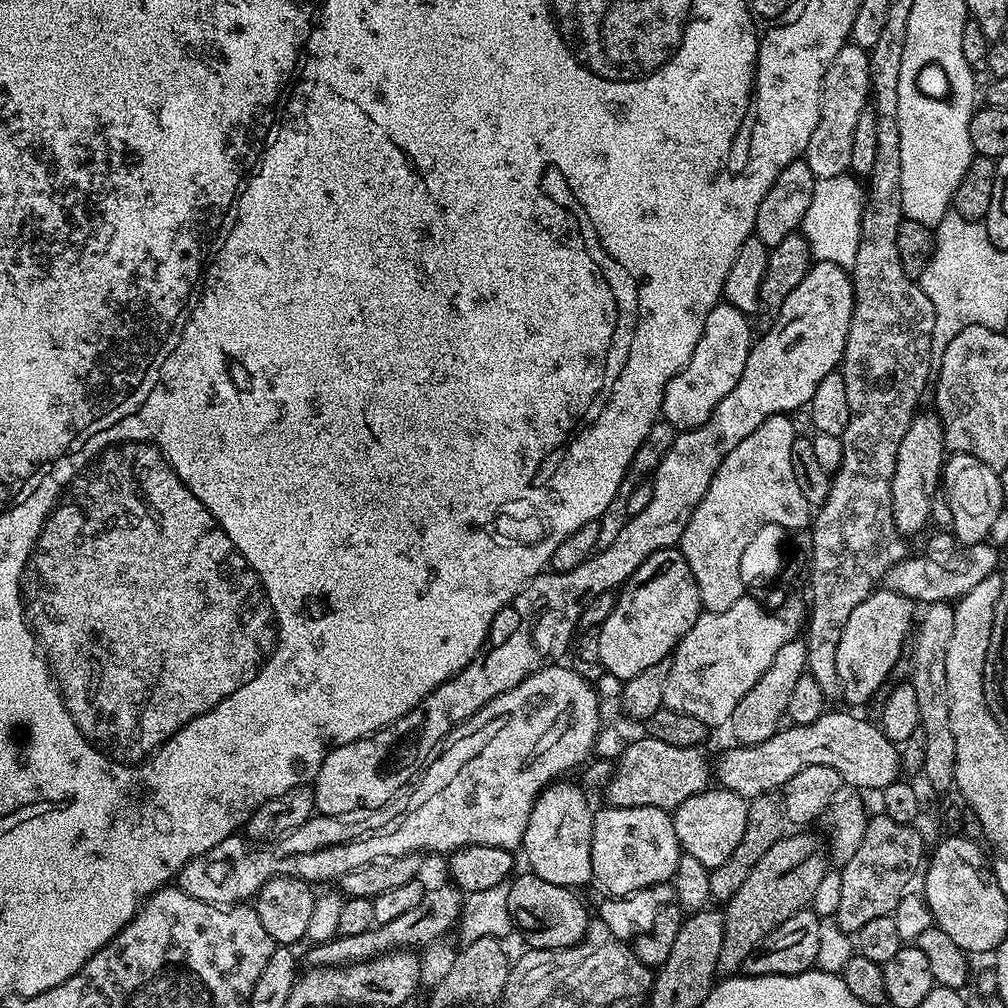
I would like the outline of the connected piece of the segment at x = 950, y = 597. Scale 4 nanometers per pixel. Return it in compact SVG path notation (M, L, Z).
M995 543L969 544L963 551L961 556L950 557L948 564L943 564L940 560L927 560L924 556L909 554L885 574L882 581L883 587L902 594L907 600L913 602L921 600L921 605L924 606L955 602L970 590L974 590L978 582L992 576L999 569L996 567L1000 564L1001 549Z

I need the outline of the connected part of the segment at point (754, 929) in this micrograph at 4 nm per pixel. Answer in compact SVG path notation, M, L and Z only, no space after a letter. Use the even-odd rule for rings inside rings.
M786 834L774 843L761 861L750 870L741 889L725 903L722 945L718 952L717 977L727 978L743 969L746 957L760 944L766 934L786 918L803 911L828 871L828 856L812 834Z

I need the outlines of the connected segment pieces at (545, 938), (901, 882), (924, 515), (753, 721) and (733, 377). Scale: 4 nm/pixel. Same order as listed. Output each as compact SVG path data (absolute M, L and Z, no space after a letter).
M530 870L525 871L525 876L518 876L508 884L509 914L525 945L528 948L569 948L579 942L588 929L590 913L571 892L573 889L556 882L546 882L546 878L538 878Z
M883 814L869 819L862 846L858 846L854 858L839 869L842 894L834 917L842 931L855 934L866 922L895 912L898 902L909 891L912 875L921 871L926 856L924 840L916 830L913 825L899 824Z
M932 410L917 411L910 426L906 426L906 434L902 434L902 442L898 446L898 462L894 462L894 478L890 486L892 513L896 530L901 536L912 538L915 532L929 527L932 499L938 495L942 484L945 459L944 431L939 416Z
M803 639L786 642L786 646L782 646L782 650L774 654L774 662L766 666L766 674L762 674L762 678L758 678L758 682L754 682L754 686L750 686L746 694L742 694L742 702L734 706L734 714L730 721L732 736L736 739L733 741L740 744L757 744L766 742L766 738L780 731L788 710L790 694L794 690L794 682L798 682L798 678L806 674L807 666L808 646Z
M723 302L716 304L710 314L706 314L706 326L702 326L702 338L690 354L690 362L676 376L668 379L664 397L660 403L662 418L678 430L702 426L714 406L734 390L742 370L746 370L746 358L754 343L754 328L749 317L742 310Z

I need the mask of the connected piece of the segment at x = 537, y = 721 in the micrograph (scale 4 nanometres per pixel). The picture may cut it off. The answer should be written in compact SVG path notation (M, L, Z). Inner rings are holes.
M549 664L518 682L514 690L506 690L506 694L498 694L498 698L486 702L486 706L482 706L482 710L478 710L474 717L475 723L484 725L474 729L469 736L460 736L456 741L453 739L419 773L411 789L413 792L401 811L388 806L359 818L316 814L295 832L289 832L287 836L269 843L265 852L259 852L256 849L259 847L253 846L243 835L227 836L218 842L218 846L185 862L178 877L178 887L190 894L190 898L198 898L207 904L231 906L251 901L262 885L274 876L296 876L309 882L336 882L350 870L381 860L384 856L405 856L411 852L451 854L471 844L519 849L524 843L530 810L543 788L563 777L560 776L563 772L576 767L579 769L593 755L602 721L600 700L592 688L595 687L570 666Z

